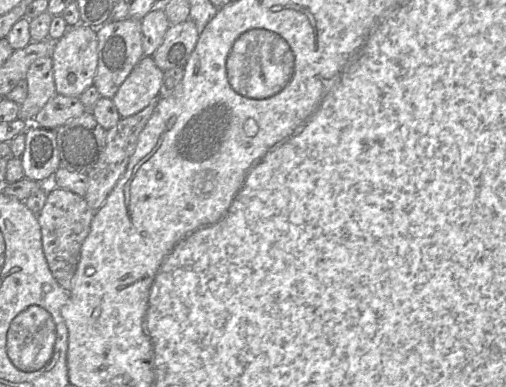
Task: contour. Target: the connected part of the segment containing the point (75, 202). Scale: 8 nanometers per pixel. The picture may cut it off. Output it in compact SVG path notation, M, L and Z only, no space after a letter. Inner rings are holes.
M47 186L47 199L42 210L37 214L41 229L42 248L48 267L57 283L67 292L72 286L81 246L86 239L95 211L87 204L84 197L59 187Z

